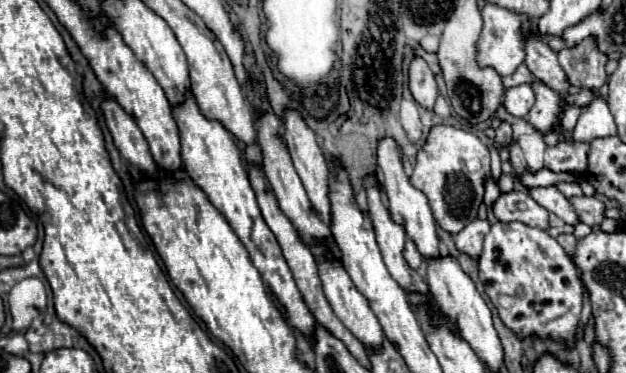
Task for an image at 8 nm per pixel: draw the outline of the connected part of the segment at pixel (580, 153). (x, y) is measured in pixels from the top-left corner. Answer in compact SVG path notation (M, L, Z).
M558 141L550 145L544 155L544 167L552 171L572 171L572 173L586 173L590 155L590 143L584 141Z

